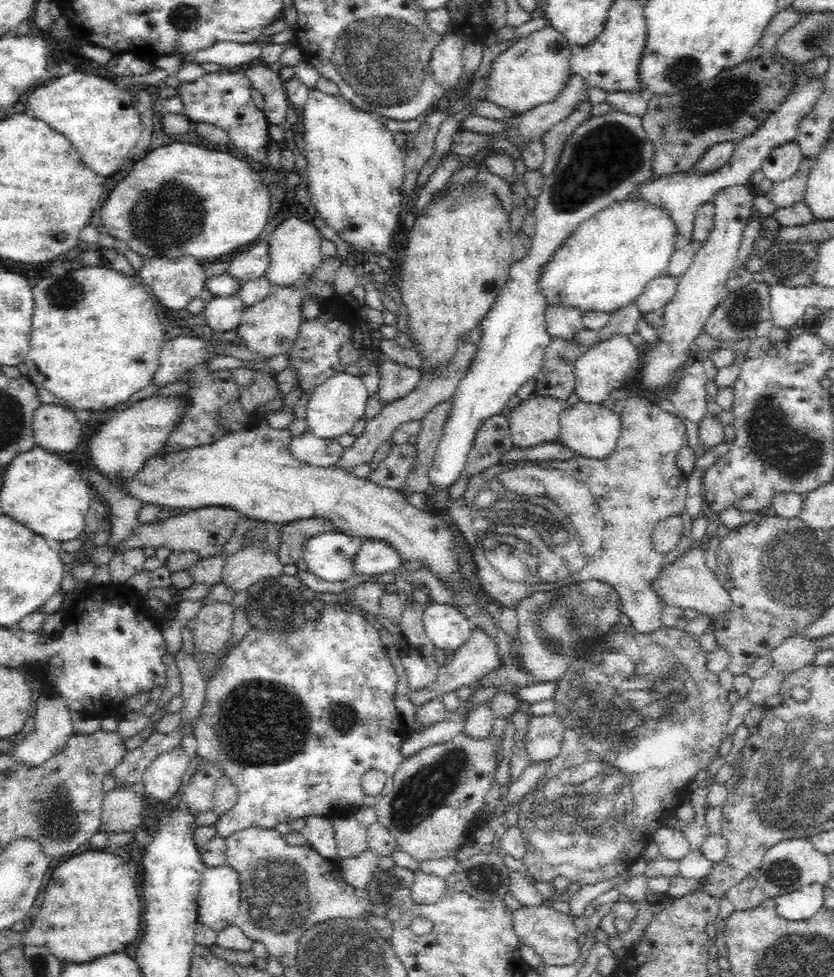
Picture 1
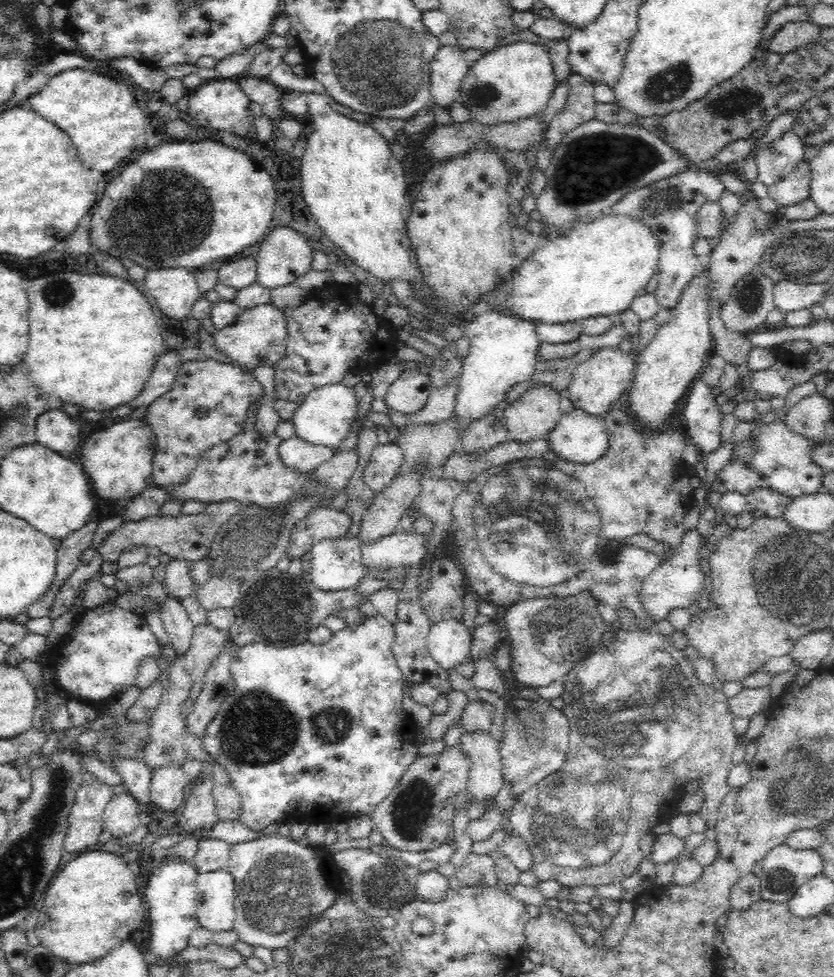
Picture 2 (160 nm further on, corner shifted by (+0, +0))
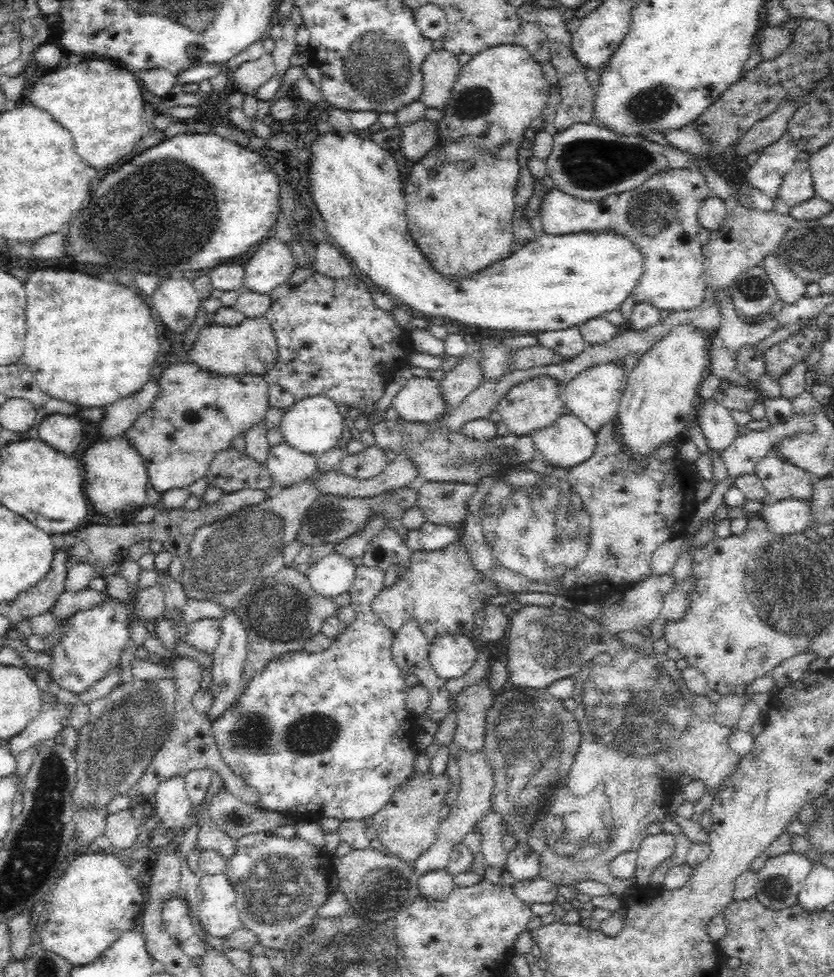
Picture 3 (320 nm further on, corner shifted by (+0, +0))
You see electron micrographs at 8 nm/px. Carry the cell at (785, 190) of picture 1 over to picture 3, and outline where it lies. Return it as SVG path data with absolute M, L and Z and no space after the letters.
M797 160L790 172L784 176L782 186L778 189L777 198L784 204L793 207L806 202L815 195L809 161Z

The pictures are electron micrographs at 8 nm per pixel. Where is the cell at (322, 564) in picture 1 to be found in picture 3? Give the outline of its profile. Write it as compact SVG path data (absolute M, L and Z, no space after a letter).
M336 550L322 556L316 564L310 565L307 579L310 588L328 598L348 593L356 578L356 568L351 558Z

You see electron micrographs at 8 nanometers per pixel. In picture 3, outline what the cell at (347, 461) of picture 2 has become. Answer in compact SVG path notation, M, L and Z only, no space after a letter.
M317 470L312 476L284 487L274 497L264 497L258 504L250 503L225 520L198 528L190 542L190 552L183 558L180 582L187 598L220 601L232 611L242 595L284 567L282 549L296 541L298 526L308 508L324 496L325 492L316 487L316 480L324 474Z

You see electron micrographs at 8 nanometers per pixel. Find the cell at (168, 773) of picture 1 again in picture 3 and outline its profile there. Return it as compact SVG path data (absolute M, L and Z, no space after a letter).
M171 776L157 784L151 796L154 816L168 830L179 830L192 814L193 804L185 787L185 777Z

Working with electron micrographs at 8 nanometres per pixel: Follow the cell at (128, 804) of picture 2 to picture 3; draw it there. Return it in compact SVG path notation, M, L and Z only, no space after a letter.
M132 808L106 815L105 835L114 848L130 848L141 832L140 820L134 818Z

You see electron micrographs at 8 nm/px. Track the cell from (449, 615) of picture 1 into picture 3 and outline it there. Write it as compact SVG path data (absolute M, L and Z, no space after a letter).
M446 633L431 640L429 662L441 679L452 680L474 668L476 655L476 648L469 636Z

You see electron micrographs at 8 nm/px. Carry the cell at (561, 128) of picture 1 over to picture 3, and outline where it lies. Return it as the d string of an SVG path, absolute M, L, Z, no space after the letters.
M540 8L536 24L546 34L549 45L549 58L557 72L557 82L560 88L561 101L556 110L554 128L557 132L566 130L577 122L591 123L595 116L595 94L584 73L586 69L576 60L572 50L571 33L567 30L566 20L557 9Z

